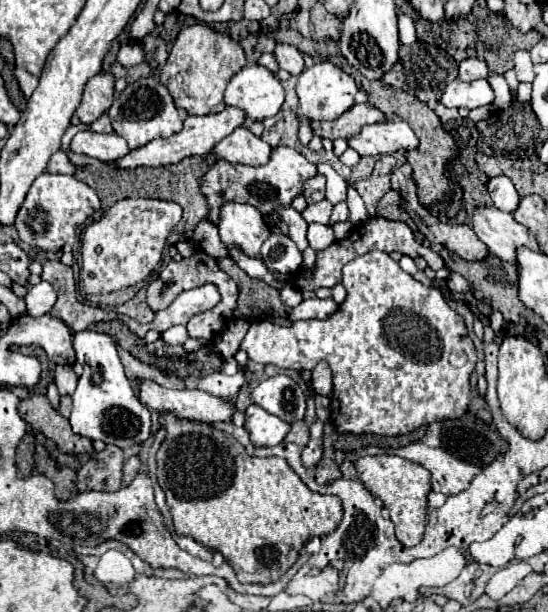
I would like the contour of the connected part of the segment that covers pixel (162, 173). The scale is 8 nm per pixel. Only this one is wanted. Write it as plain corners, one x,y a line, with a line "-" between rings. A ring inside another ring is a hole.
70,152
70,160
76,164
88,164
88,168
80,170
76,174
76,178
86,182
90,188
94,188
98,192
98,198
102,200
102,212
106,212
114,202
118,202
122,198
160,198
160,200
180,204
184,210
184,218
180,220
176,230
170,234
170,238
168,238
170,244
176,244
180,240
192,240
194,228
198,226
198,222
208,218
210,208
208,208
206,200
202,200
198,180
202,180
202,172
206,172
206,168
210,168
210,164
218,162
218,156
210,156
210,154
188,156
186,160
182,160
178,164
158,166
158,168
136,168
136,170
108,168
106,164
94,160
94,158
88,158
82,154
72,154
72,152

